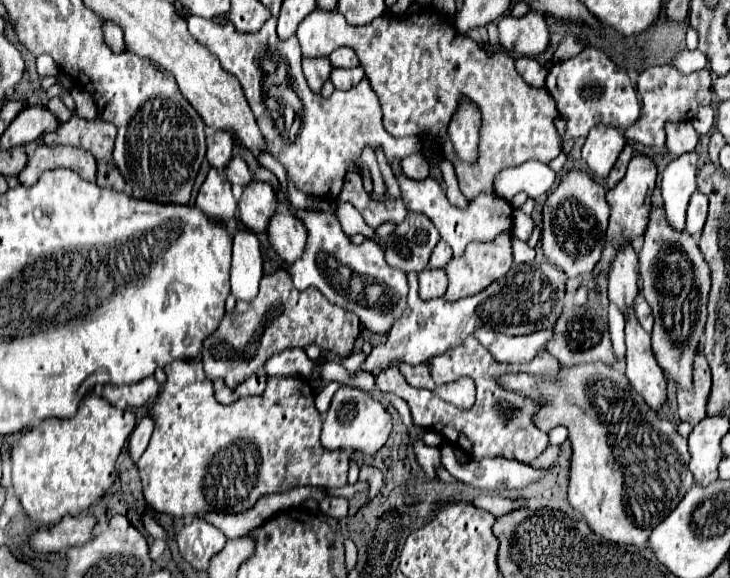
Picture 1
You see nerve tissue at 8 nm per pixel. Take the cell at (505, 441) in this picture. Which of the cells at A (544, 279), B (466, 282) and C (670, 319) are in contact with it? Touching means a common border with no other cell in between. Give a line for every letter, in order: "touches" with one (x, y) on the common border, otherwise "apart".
A: touches (451, 347)
B: apart
C: apart

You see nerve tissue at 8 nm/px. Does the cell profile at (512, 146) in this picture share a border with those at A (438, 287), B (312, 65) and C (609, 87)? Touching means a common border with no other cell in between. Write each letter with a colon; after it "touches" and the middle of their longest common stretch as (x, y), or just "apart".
A: apart
B: touches (315, 57)
C: touches (553, 98)

